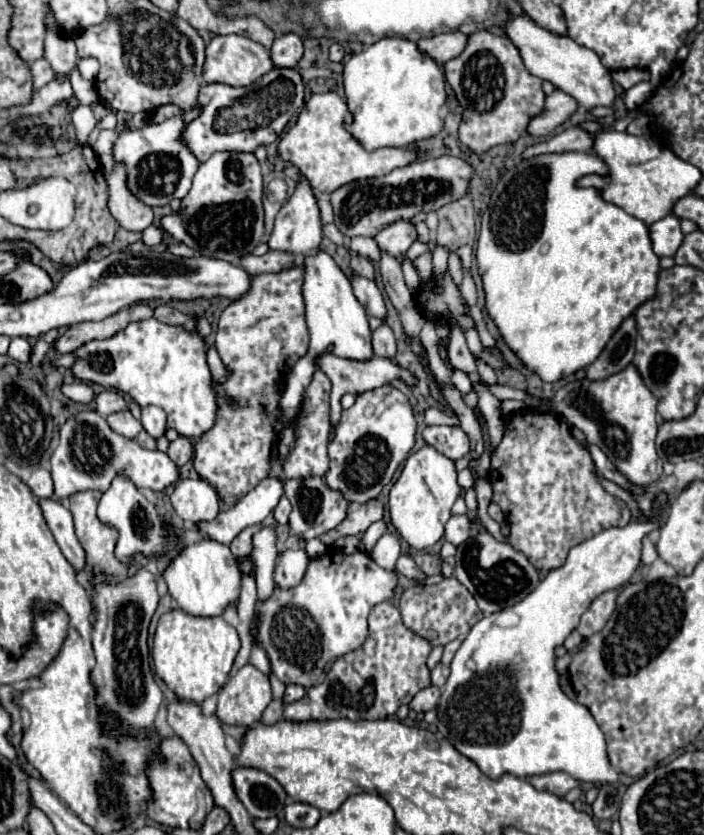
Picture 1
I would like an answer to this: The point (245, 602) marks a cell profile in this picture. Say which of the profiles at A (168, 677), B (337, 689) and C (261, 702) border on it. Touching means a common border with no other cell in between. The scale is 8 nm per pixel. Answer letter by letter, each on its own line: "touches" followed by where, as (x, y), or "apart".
A: touches (239, 649)
B: apart
C: touches (237, 669)

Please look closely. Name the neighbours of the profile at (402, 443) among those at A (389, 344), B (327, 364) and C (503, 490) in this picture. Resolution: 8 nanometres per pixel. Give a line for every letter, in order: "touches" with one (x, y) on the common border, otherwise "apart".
A: apart
B: touches (373, 389)
C: apart

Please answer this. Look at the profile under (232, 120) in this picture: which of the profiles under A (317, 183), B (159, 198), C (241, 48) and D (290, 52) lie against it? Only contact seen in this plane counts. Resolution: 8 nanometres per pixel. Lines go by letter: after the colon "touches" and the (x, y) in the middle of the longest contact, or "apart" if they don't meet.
A: touches (292, 120)
B: touches (183, 131)
C: touches (240, 86)
D: touches (285, 66)

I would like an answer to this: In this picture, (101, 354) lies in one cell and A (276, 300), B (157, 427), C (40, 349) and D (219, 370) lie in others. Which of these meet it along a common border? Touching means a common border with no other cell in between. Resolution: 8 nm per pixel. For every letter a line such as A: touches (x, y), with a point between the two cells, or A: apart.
A: touches (216, 413)
B: touches (161, 408)
C: apart
D: touches (209, 367)

